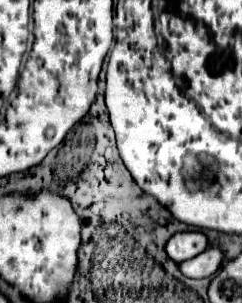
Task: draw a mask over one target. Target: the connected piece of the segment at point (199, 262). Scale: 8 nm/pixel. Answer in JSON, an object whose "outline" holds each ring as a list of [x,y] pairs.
{"outline":[[[210,247],[204,253],[196,255],[194,259],[188,259],[188,261],[180,263],[180,271],[186,277],[192,277],[192,279],[204,279],[204,277],[214,275],[222,263],[224,263],[222,249]]]}

